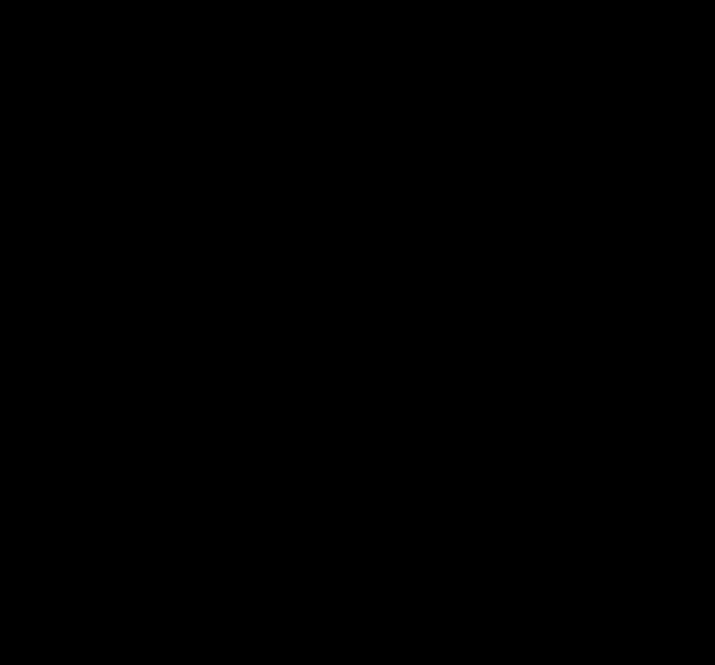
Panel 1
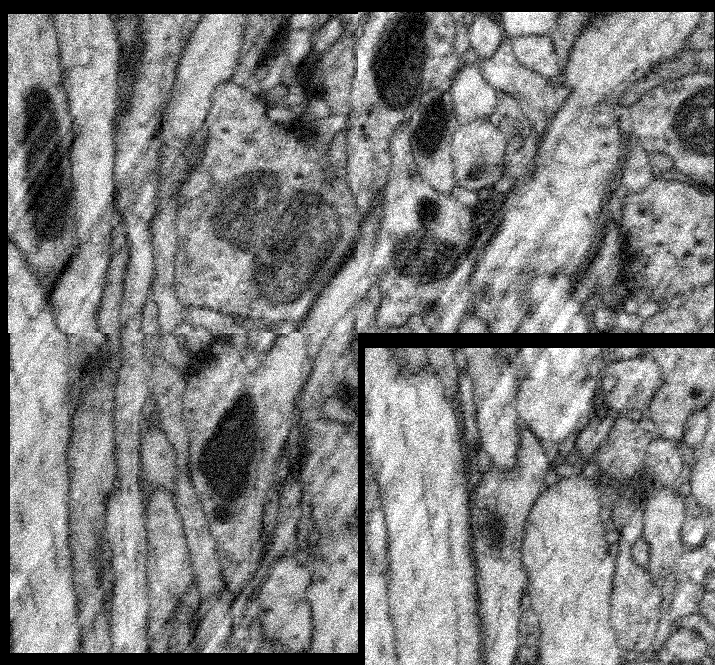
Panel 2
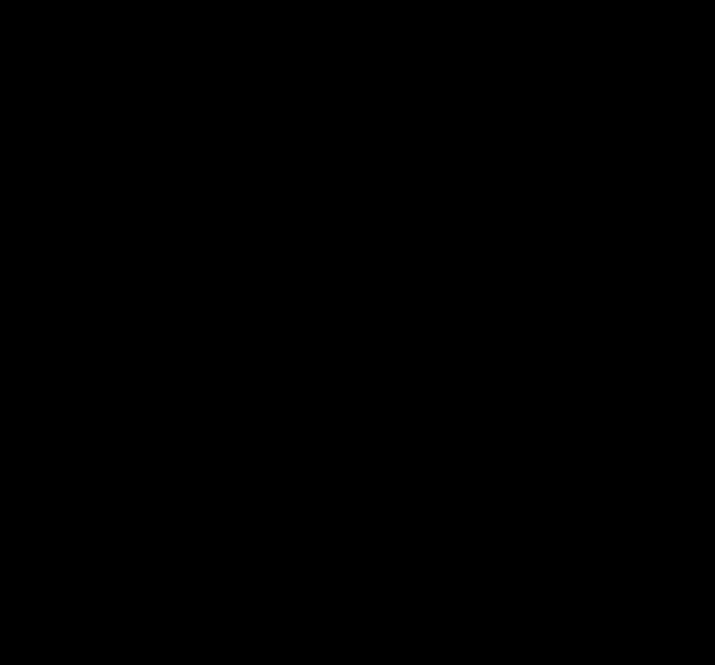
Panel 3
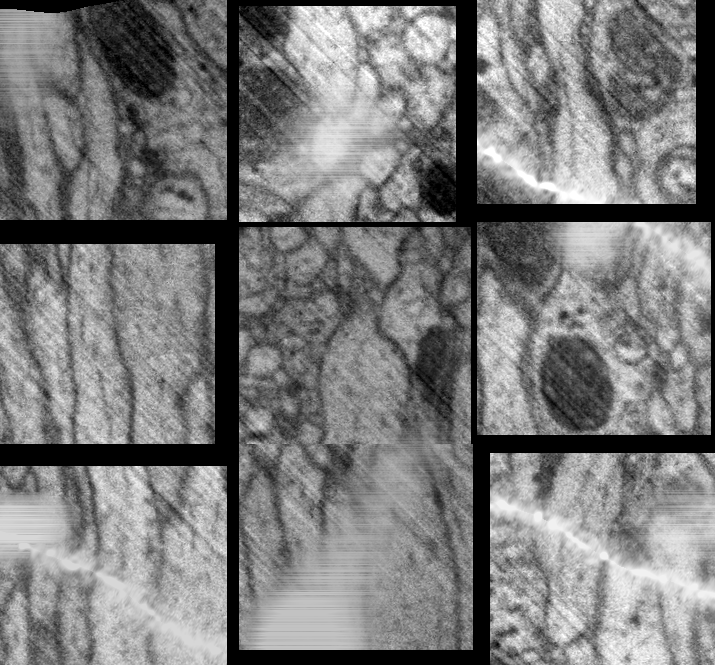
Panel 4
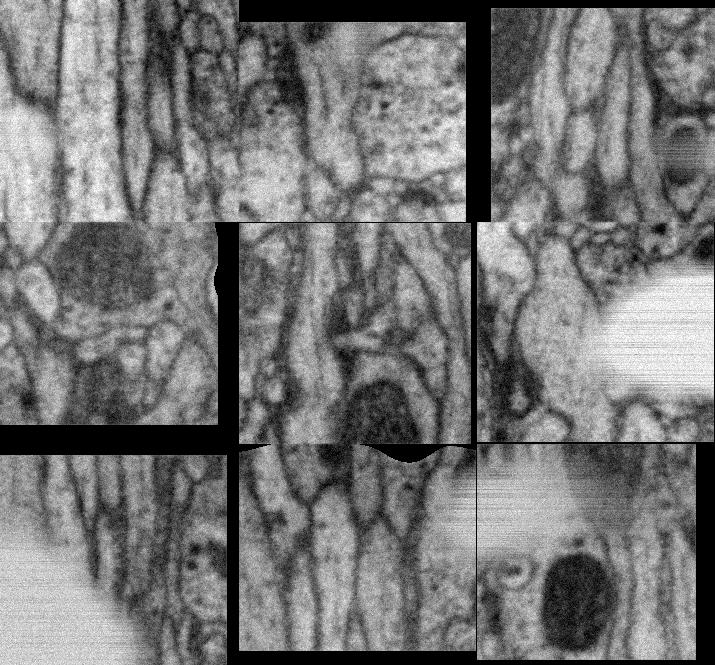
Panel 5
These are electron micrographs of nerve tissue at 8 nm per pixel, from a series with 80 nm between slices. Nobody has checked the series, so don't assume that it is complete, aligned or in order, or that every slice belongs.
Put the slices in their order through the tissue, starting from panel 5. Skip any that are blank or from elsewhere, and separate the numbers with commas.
5, 4, 2

